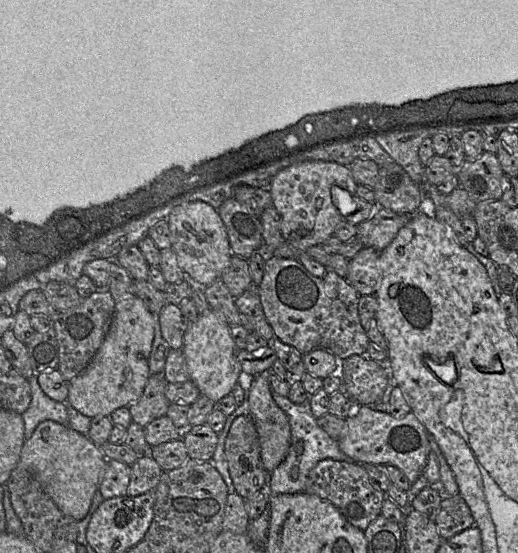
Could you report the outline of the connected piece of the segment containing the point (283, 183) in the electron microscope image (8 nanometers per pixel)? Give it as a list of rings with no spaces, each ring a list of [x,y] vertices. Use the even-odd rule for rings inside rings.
[[[308,161],[280,171],[270,184],[272,205],[281,216],[281,231],[285,242],[300,251],[298,260],[316,277],[323,277],[327,267],[310,257],[307,248],[325,243],[346,218],[333,202],[334,186],[356,195],[358,184],[349,166],[329,161]]]

